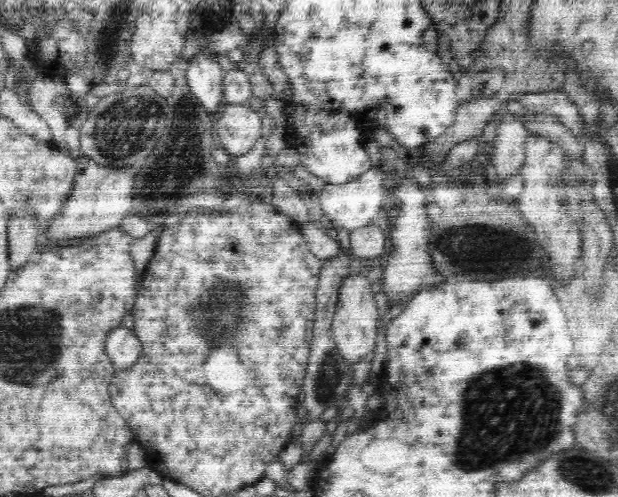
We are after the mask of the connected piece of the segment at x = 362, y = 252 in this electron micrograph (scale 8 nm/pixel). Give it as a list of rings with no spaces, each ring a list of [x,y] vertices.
[[[367,225],[350,234],[350,246],[354,254],[361,259],[376,258],[383,254],[387,244],[387,233],[375,225]]]

